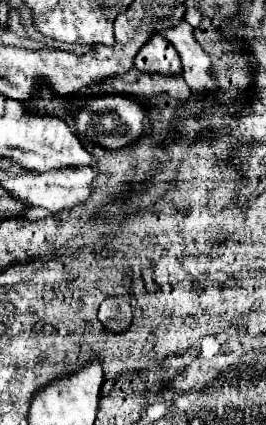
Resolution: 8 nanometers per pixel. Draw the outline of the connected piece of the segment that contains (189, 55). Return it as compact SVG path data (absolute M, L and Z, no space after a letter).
M181 20L177 26L161 30L161 34L175 46L183 64L183 78L193 92L211 92L215 82L211 78L211 60L193 36L193 26Z

